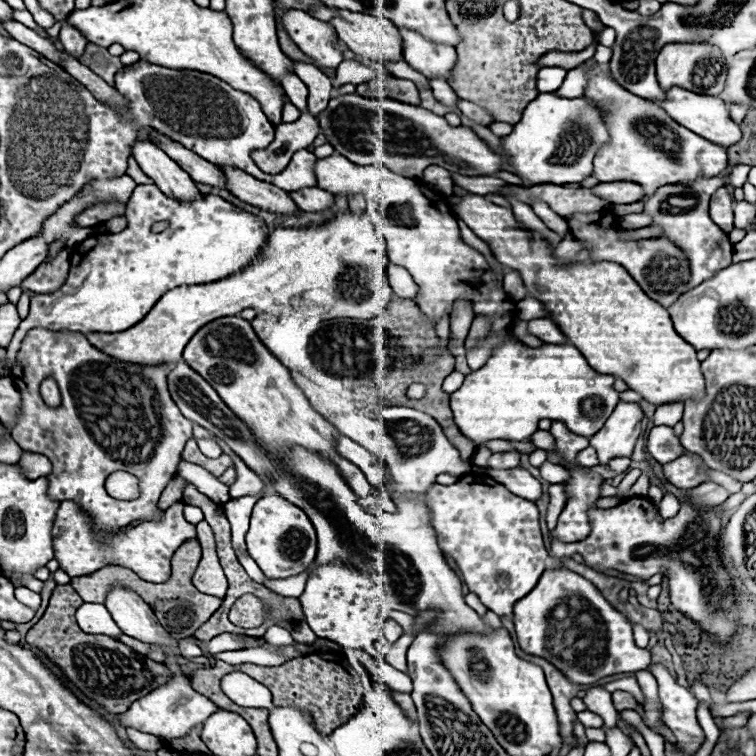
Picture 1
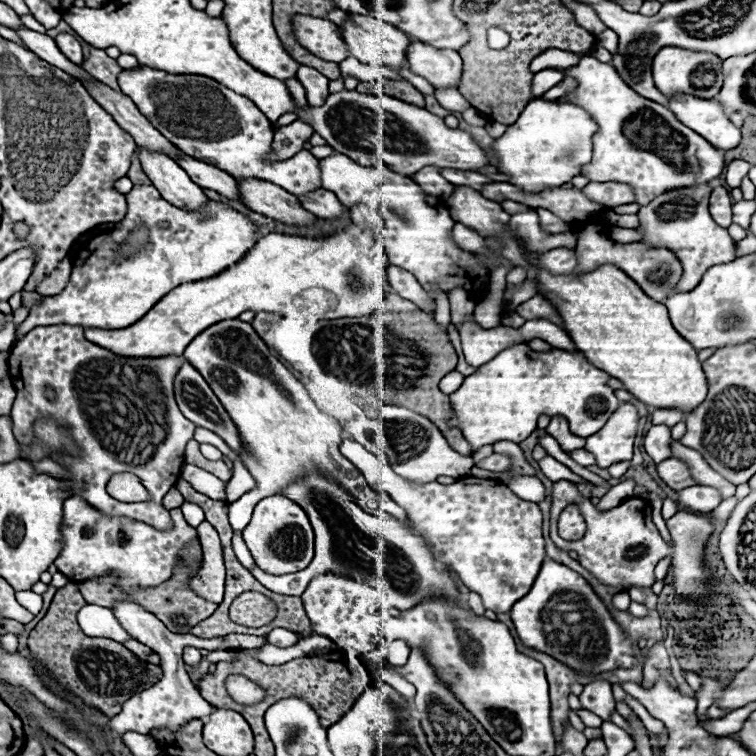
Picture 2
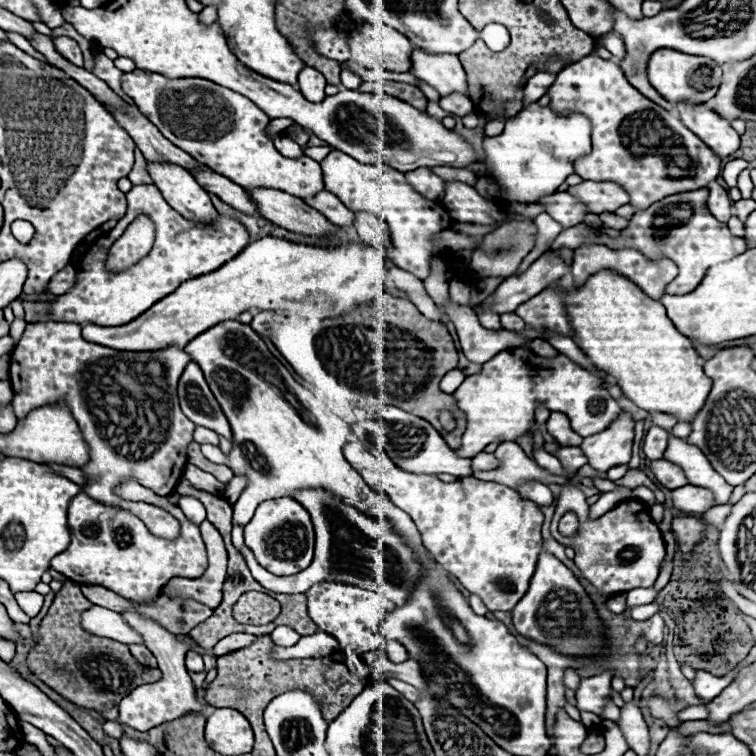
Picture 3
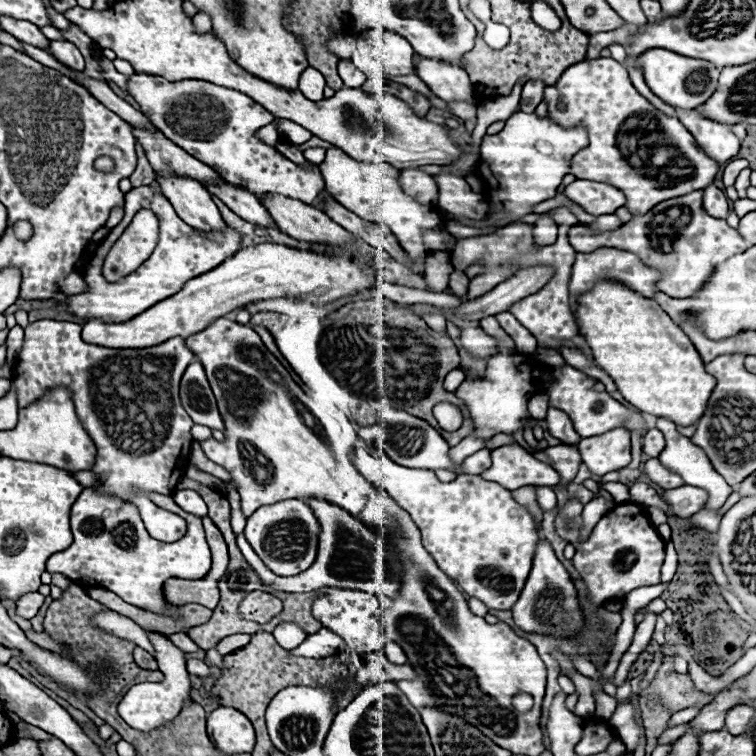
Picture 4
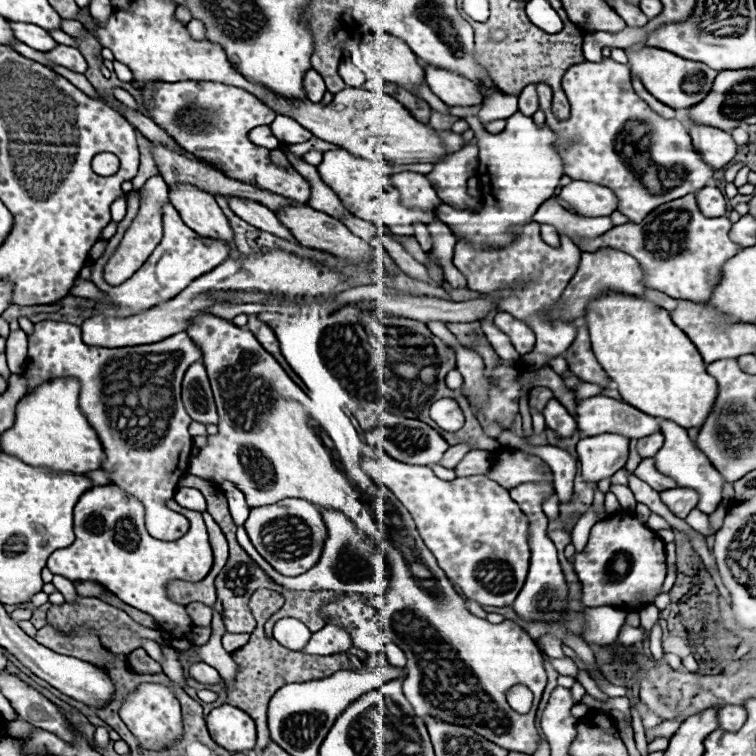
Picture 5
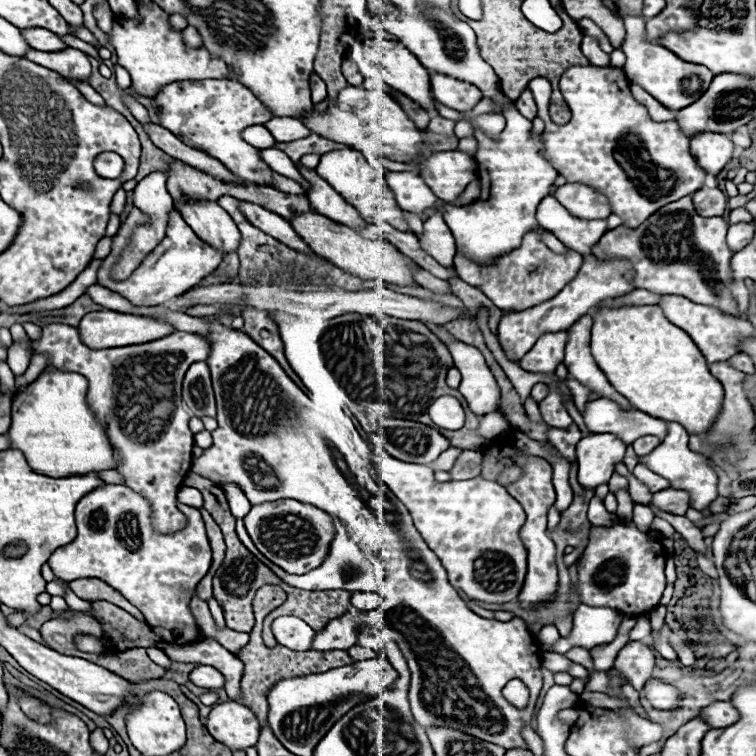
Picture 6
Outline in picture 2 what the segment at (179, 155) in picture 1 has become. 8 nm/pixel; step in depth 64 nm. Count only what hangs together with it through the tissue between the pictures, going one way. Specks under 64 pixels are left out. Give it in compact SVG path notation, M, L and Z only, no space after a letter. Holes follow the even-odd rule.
M182 154L174 158L188 174L190 178L200 184L202 188L210 188L210 190L216 190L220 194L224 194L226 198L232 198L232 200L238 200L238 184L232 176L228 176L224 170L212 166L212 164L206 164L198 158L192 158L188 154Z

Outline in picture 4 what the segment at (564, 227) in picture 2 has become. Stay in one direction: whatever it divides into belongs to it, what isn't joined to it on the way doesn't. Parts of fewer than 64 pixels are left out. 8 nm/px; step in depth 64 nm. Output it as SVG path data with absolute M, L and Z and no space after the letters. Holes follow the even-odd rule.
M542 216L534 222L534 240L536 240L536 246L550 246L556 242L556 236L558 236L558 224L548 218L548 216Z

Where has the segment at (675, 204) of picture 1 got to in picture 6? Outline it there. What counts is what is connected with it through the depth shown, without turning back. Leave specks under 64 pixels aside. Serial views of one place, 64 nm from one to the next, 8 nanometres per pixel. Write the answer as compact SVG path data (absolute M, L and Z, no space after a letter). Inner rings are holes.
M684 196L672 204L662 206L638 228L618 226L608 230L594 246L592 254L598 258L628 258L634 262L634 286L658 294L686 296L696 304L720 308L724 314L738 316L734 298L726 284L730 284L730 256L726 244L726 230L730 222L722 216L702 218L692 206L692 198Z

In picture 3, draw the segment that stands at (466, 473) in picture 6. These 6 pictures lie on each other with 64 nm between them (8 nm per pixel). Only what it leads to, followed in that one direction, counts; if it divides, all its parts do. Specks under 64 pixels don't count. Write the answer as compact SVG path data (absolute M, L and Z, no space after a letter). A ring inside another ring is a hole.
M480 452L472 458L472 470L496 470L500 466L500 460L494 454Z

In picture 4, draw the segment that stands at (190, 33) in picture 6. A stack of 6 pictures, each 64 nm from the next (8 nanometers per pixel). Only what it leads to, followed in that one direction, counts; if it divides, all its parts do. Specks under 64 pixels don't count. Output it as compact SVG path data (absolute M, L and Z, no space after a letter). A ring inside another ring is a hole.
M198 12L198 14L192 18L192 22L194 22L198 34L206 34L206 32L212 30L212 18L210 18L206 12Z

